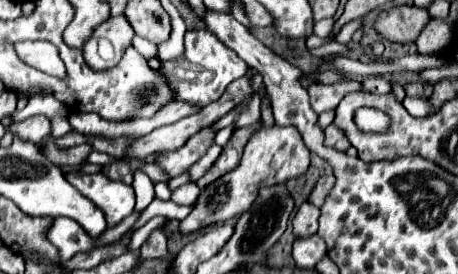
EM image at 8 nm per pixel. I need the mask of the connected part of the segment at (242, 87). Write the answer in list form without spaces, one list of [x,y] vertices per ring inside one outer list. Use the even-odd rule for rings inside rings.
[[[249,74],[247,76],[243,76],[241,80],[237,80],[237,82],[233,82],[231,86],[227,86],[227,90],[225,90],[225,94],[217,100],[217,102],[211,102],[209,106],[205,106],[205,108],[201,108],[197,114],[193,114],[193,116],[187,116],[187,118],[183,118],[183,120],[179,120],[179,122],[175,122],[175,124],[169,124],[169,126],[161,126],[161,128],[157,128],[157,130],[153,130],[151,134],[147,134],[147,136],[141,136],[141,138],[137,138],[137,140],[133,140],[133,144],[129,146],[129,150],[125,150],[125,158],[147,158],[149,154],[153,154],[153,152],[157,152],[157,150],[173,150],[173,148],[179,148],[179,146],[183,146],[183,142],[191,136],[191,134],[195,134],[195,130],[199,132],[201,128],[205,128],[205,126],[209,126],[211,122],[215,122],[215,120],[219,120],[221,116],[225,116],[241,98],[245,98],[247,94],[251,94],[253,90],[251,90],[251,86],[249,86]]]

